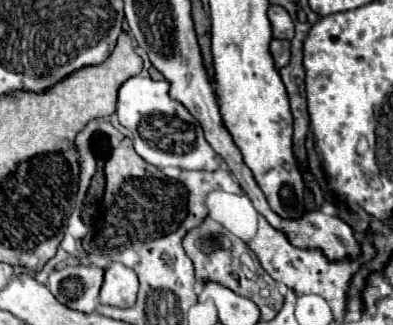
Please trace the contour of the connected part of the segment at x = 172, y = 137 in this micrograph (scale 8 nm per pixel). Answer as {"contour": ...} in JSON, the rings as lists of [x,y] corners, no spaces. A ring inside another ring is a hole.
{"contour":[[[133,76],[119,88],[117,98],[117,116],[121,126],[133,134],[137,154],[153,166],[177,166],[183,170],[217,170],[223,166],[223,160],[217,158],[209,142],[203,136],[199,122],[189,114],[189,110],[171,100],[167,82],[153,82],[145,76]],[[151,118],[153,124],[143,120]]]}

